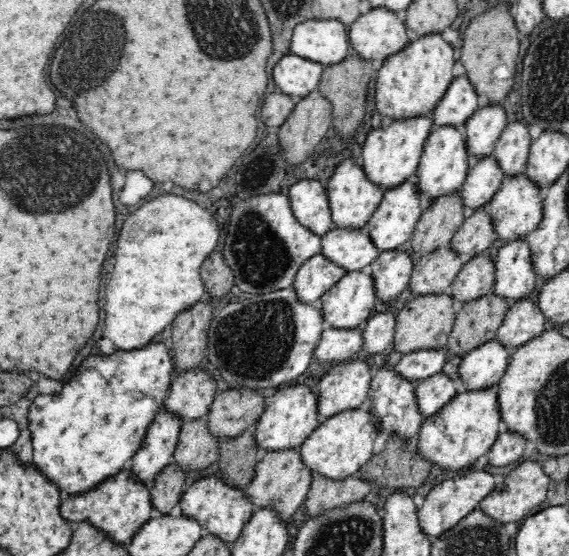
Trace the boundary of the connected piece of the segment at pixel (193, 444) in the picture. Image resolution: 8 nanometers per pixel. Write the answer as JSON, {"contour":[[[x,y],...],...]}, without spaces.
{"contour":[[[206,418],[184,420],[173,462],[185,473],[206,470],[219,459],[219,440],[210,434]]]}

